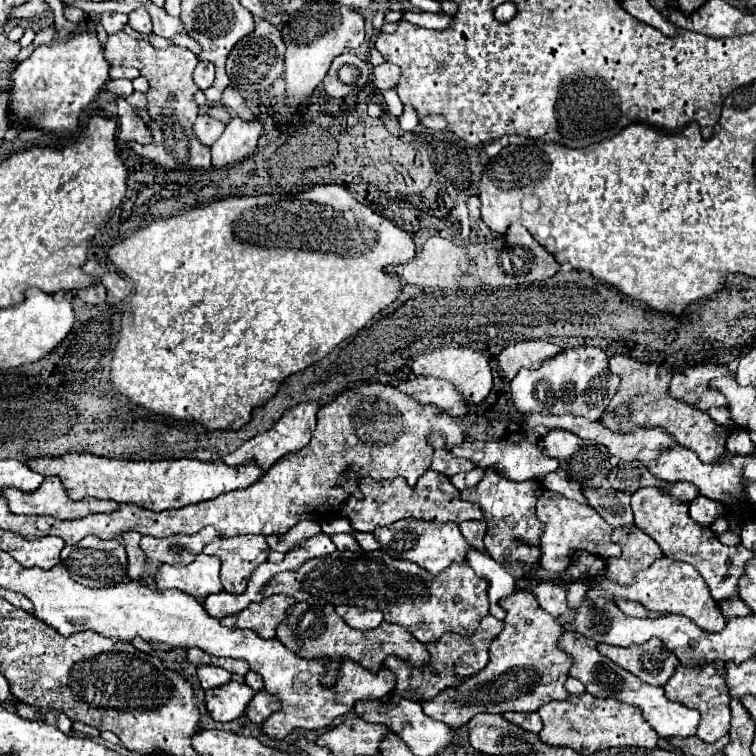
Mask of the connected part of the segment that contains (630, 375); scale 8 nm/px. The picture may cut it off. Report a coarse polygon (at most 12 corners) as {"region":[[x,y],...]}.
{"region":[[610,360],[622,376],[602,422],[660,426],[702,460],[724,458],[734,428],[670,396],[670,370]]}

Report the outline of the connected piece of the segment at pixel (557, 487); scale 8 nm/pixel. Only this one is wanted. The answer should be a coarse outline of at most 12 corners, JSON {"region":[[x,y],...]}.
{"region":[[558,472],[542,478],[548,490],[586,502],[582,492]]}

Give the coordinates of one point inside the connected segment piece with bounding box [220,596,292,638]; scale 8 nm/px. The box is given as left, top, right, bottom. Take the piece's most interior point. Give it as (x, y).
(263, 618)

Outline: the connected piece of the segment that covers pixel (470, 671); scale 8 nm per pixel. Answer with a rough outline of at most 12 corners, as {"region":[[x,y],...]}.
{"region":[[494,616],[474,636],[452,632],[426,644],[422,668],[398,656],[384,666],[394,692],[416,702],[462,684],[488,664],[504,624]]}

